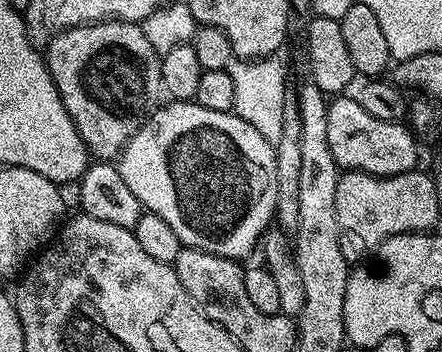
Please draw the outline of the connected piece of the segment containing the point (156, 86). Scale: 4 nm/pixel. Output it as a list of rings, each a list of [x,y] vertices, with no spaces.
[[[107,19],[55,32],[45,46],[44,56],[76,131],[86,142],[87,150],[98,159],[113,158],[134,136],[147,114],[159,104],[158,96],[161,98],[164,93],[162,58],[149,43],[141,24],[133,21]]]

